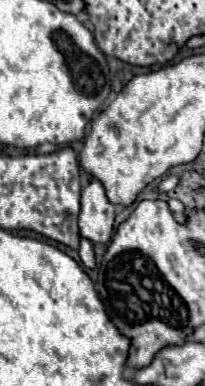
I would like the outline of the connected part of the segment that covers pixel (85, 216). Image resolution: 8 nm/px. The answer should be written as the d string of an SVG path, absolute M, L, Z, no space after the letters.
M90 179L80 200L80 219L78 219L80 235L90 243L110 243L114 233L114 205L108 201L104 187Z

